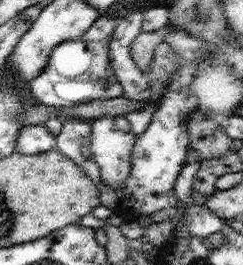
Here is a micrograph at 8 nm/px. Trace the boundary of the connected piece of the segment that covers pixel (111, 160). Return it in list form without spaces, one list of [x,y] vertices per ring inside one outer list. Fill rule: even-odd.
[[[105,115],[95,119],[90,125],[91,152],[95,162],[99,165],[103,185],[120,190],[131,172],[131,151],[135,144],[136,134],[131,129],[131,124],[124,115]]]

